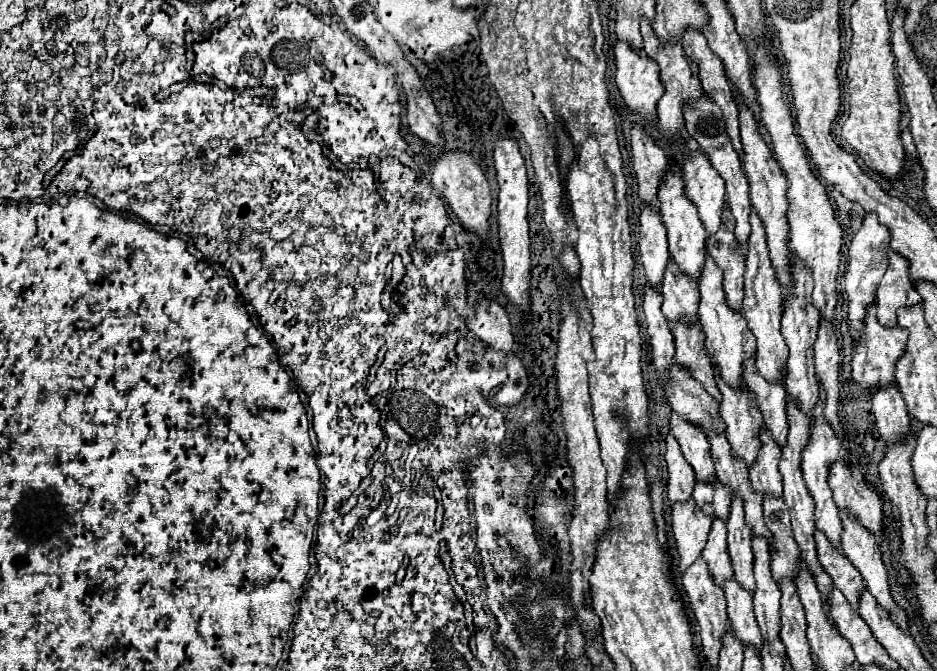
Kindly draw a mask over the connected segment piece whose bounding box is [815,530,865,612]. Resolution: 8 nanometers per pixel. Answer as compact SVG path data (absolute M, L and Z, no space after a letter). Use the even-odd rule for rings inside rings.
M815 530L815 544L817 544L817 554L819 554L821 566L829 572L835 586L845 594L851 608L857 612L859 594L865 592L863 576L859 576L859 570L855 570L853 564L839 550L835 552L835 548L827 540L827 536L819 530Z

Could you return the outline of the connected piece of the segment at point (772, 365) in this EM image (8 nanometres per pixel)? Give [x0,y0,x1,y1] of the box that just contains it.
[741,212,787,382]

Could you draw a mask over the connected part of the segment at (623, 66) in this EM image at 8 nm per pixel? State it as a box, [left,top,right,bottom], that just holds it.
[615,42,665,124]

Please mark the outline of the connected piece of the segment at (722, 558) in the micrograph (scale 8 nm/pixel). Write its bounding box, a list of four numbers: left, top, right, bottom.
[701,520,733,586]

